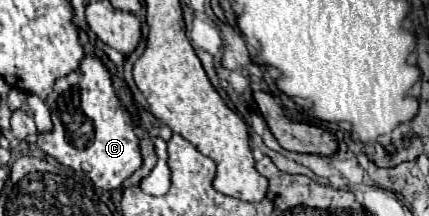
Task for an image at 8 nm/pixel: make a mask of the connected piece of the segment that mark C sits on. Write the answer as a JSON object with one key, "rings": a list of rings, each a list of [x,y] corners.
{"rings":[[[84,56],[78,70],[70,72],[68,76],[58,78],[52,92],[46,96],[46,106],[50,108],[54,128],[50,132],[38,134],[36,146],[42,152],[46,152],[48,156],[52,156],[54,160],[58,160],[60,164],[64,164],[76,172],[84,172],[98,188],[102,188],[102,190],[120,188],[122,182],[142,166],[142,154],[140,154],[138,136],[134,132],[132,116],[128,110],[124,110],[122,102],[118,100],[118,96],[112,88],[110,72],[96,56]]]}

